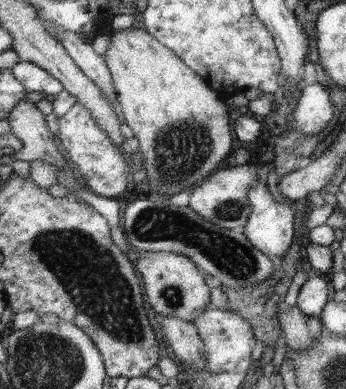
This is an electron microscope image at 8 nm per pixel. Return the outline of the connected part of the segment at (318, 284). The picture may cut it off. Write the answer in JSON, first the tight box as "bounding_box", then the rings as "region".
{"bounding_box":[297,273,329,316],"region":[[[312,273],[300,288],[297,305],[309,316],[321,316],[329,302],[329,282]]]}

